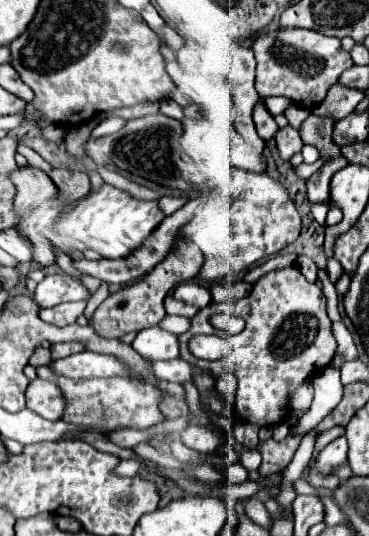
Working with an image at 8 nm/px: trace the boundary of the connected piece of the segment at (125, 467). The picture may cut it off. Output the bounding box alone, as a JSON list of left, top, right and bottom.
[115,460,141,476]

